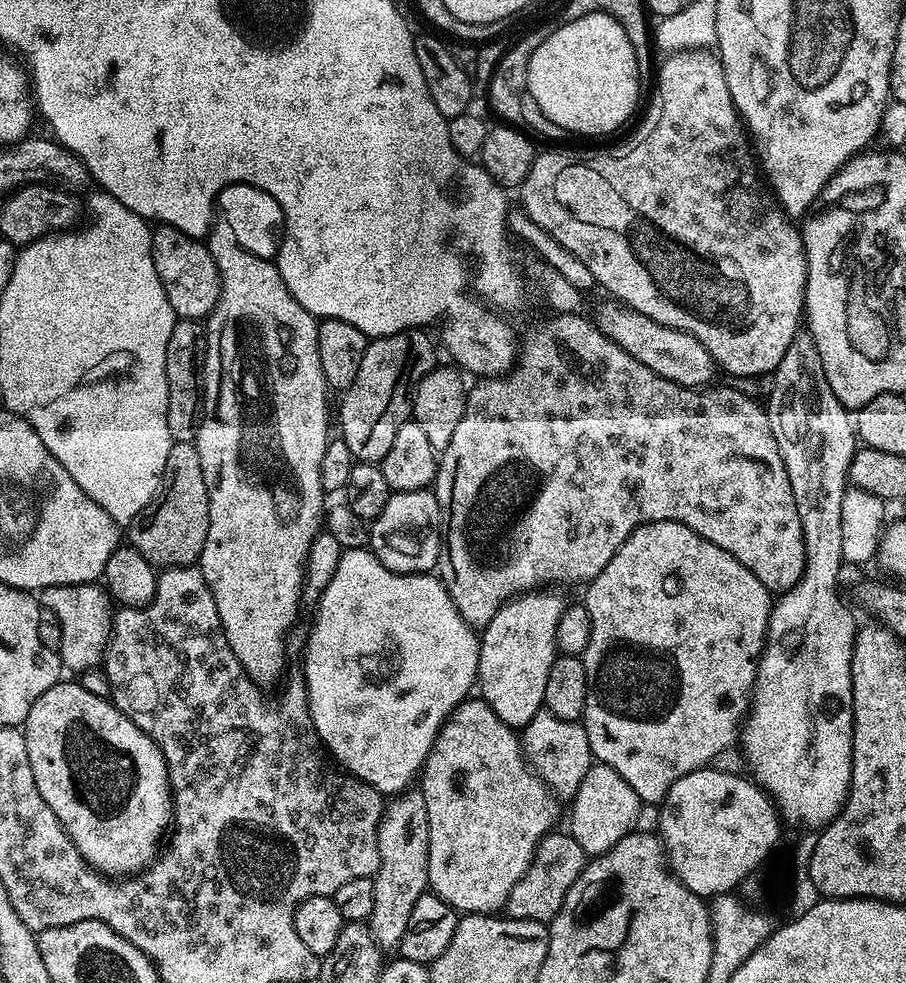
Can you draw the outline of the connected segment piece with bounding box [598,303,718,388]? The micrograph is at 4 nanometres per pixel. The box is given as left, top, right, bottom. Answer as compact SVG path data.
M612 304L601 310L598 327L615 344L622 346L622 350L626 350L630 358L638 358L642 366L654 370L654 374L678 386L703 388L713 383L712 375L718 372L718 365L710 350L706 350L706 346L702 346L698 338L694 338L689 332L662 326L662 322L654 322L654 318L646 318L646 314L638 314L632 308Z

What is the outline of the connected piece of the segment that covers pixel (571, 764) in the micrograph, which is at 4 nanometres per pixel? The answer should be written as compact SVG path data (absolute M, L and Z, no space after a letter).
M542 710L529 724L524 725L522 747L527 763L560 798L575 796L578 786L582 786L582 778L586 778L594 763L590 738L586 734L583 723L563 720L547 710Z

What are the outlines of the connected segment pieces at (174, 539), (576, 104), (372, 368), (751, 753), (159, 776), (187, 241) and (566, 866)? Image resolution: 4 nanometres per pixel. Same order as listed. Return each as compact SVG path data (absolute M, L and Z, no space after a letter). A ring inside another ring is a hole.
M173 443L156 497L127 525L127 543L136 548L142 558L161 569L192 566L199 561L206 546L206 530L210 530L210 498L206 478L202 478L198 450L195 443Z
M605 12L586 14L586 18L574 18L574 22L563 22L559 27L556 29L553 27L547 38L542 42L542 46L538 46L538 50L534 50L534 54L530 54L527 95L534 102L538 102L542 114L546 114L546 118L550 118L550 122L562 126L562 130L566 134L577 132L580 136L608 136L611 132L618 131L635 114L636 103L639 102L640 95L642 95L640 79L638 78L638 62L634 54L634 46L630 42L630 38L626 38L626 30L622 30L622 26L614 18L610 18L610 14Z
M405 330L398 334L378 336L366 348L357 378L339 397L341 398L339 435L346 442L346 446L350 446L353 461L379 465L394 443L394 434L398 434L398 426L402 426L412 416L412 396L416 393L418 382L422 382L425 374L438 364L436 348L428 334L424 330Z
M798 331L790 346L786 346L786 354L782 354L782 362L771 373L771 380L772 393L766 399L766 411L802 522L804 573L789 592L773 603L768 639L756 669L751 715L742 728L742 744L748 747L746 760L756 771L755 779L772 797L781 817L805 824L805 829L820 830L843 810L852 786L852 651L858 623L844 605L836 583L840 580L840 567L846 564L842 554L842 498L850 488L848 467L856 453L858 437L849 409L838 402L830 382L826 382L818 346L814 346L808 331Z
M61 682L50 686L50 690L46 690L46 694L42 694L42 698L34 702L34 706L30 706L30 714L26 714L22 731L30 770L34 774L34 786L38 786L38 794L42 794L42 802L46 802L50 810L54 810L64 832L78 846L84 859L97 871L105 874L132 874L150 864L158 850L156 843L160 840L160 831L163 828L165 831L172 820L172 790L168 785L168 767L158 745L142 729L134 726L134 722L130 722L130 718L126 718L126 714L122 714L122 710L118 710L111 699L90 694L90 690L82 690L79 682L72 682L72 684Z
M160 226L152 234L152 257L154 270L158 270L158 282L162 282L162 290L166 290L166 298L170 298L176 317L203 321L211 316L220 297L220 271L207 243L173 228Z
M553 830L540 841L536 848L536 856L526 874L514 886L506 905L506 912L513 920L539 920L551 922L558 914L570 886L584 869L586 857L582 846L567 831Z

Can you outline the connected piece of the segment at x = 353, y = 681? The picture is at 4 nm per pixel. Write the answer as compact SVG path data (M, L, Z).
M367 547L352 548L349 552L348 549L341 551L338 570L334 570L334 578L330 578L326 590L320 595L319 600L315 601L314 608L316 608L316 617L312 620L308 641L304 644L302 679L308 691L310 718L314 722L316 733L320 736L321 745L327 749L333 761L336 759L341 764L337 765L347 775L366 782L385 797L395 797L413 787L414 781L421 775L424 764L427 763L428 756L432 753L440 728L448 721L452 712L469 699L471 692L468 691L471 688L473 691L477 683L476 671L480 658L480 637L477 629L460 616L458 606L452 601L448 587L439 575L426 572L411 572L410 574L392 572L386 566L382 566L379 558Z

